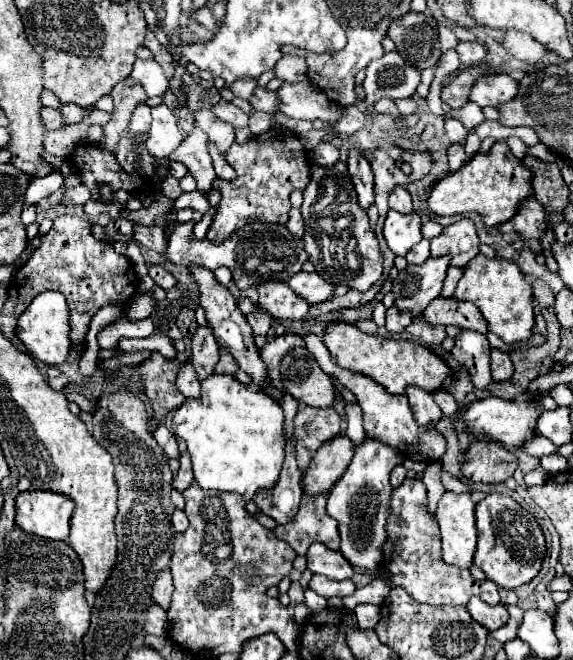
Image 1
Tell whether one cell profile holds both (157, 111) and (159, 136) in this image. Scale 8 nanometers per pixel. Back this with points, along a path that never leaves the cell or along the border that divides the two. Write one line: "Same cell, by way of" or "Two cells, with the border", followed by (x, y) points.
Same cell, by way of (170, 125)

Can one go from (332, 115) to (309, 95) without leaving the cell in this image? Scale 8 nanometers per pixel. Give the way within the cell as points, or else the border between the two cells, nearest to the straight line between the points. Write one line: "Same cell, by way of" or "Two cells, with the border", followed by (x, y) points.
Same cell, by way of (322, 112)

